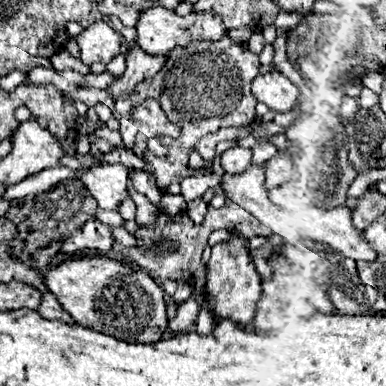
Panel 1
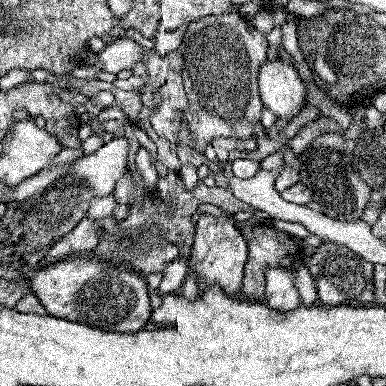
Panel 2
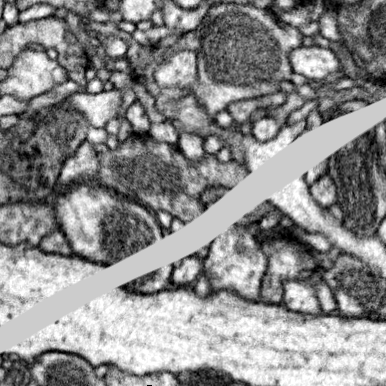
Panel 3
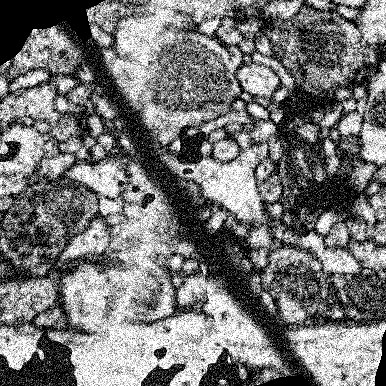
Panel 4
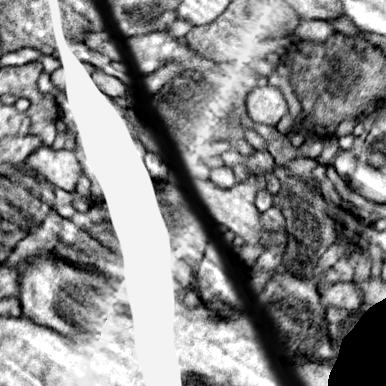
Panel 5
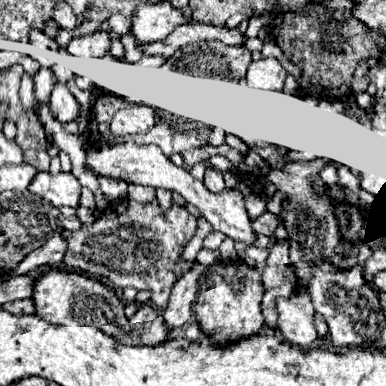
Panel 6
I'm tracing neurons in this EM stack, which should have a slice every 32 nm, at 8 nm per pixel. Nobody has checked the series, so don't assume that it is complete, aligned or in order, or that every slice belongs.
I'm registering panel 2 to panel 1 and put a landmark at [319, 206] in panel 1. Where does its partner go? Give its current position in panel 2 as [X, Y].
[341, 219]

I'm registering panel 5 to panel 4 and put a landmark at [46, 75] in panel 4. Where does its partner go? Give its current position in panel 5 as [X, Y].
[35, 54]

